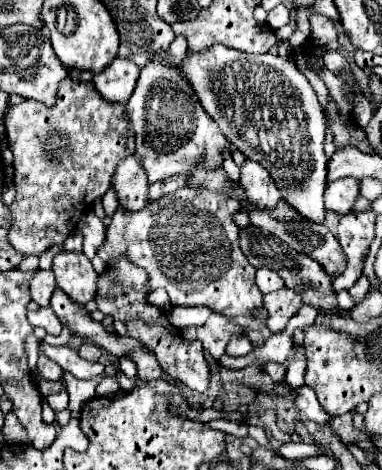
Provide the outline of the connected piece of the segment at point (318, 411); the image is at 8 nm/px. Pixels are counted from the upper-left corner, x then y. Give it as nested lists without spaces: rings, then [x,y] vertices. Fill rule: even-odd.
[[[302,386],[302,388],[300,388],[300,392],[298,392],[296,400],[294,400],[294,408],[296,408],[302,416],[306,416],[308,420],[318,422],[318,424],[328,424],[328,422],[332,422],[332,418],[334,418],[334,416],[330,416],[328,412],[324,412],[324,410],[320,408],[320,404],[318,404],[318,400],[316,400],[316,394],[314,394],[308,386]]]

